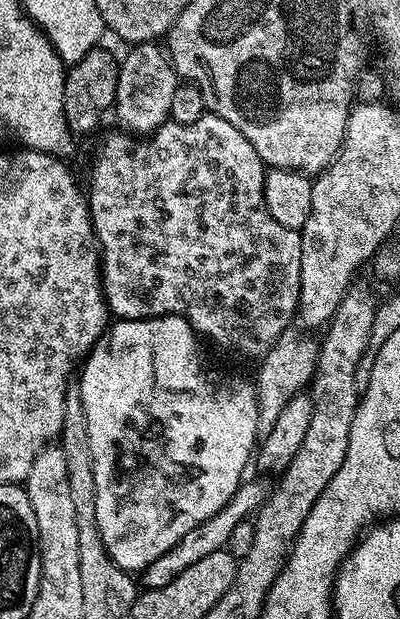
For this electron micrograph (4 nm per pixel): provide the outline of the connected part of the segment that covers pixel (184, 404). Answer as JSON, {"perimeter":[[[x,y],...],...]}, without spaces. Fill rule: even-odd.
{"perimeter":[[[167,313],[161,319],[146,317],[140,321],[116,320],[104,329],[91,352],[82,362],[83,374],[77,377],[81,391],[81,403],[85,407],[85,419],[89,423],[89,451],[93,455],[93,483],[95,484],[95,518],[97,531],[101,535],[101,543],[105,543],[105,551],[126,573],[135,575],[145,568],[157,555],[165,555],[185,531],[193,531],[205,519],[209,519],[225,503],[231,501],[231,496],[236,493],[245,480],[243,472],[247,469],[247,461],[252,460],[253,450],[257,445],[257,436],[260,434],[257,427],[257,395],[254,384],[243,377],[214,377],[203,366],[199,358],[200,338],[192,325],[180,324],[180,314]]]}

